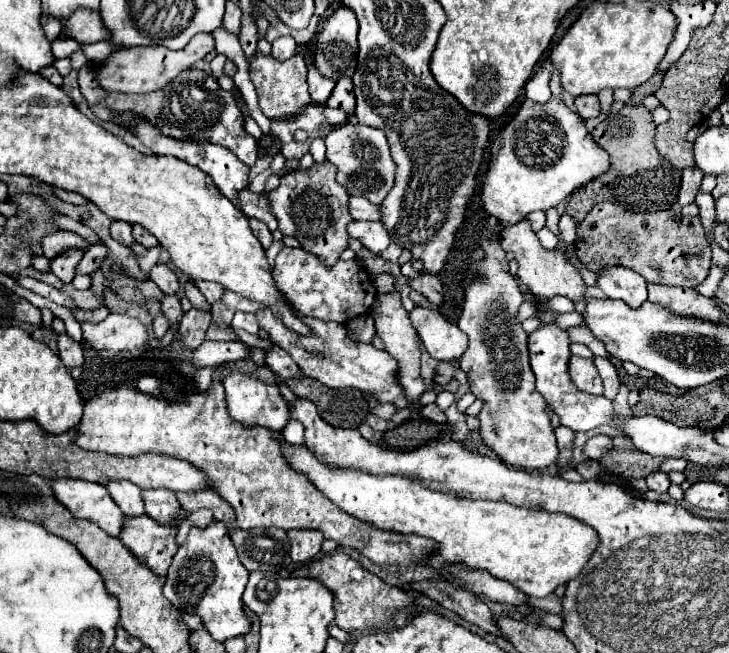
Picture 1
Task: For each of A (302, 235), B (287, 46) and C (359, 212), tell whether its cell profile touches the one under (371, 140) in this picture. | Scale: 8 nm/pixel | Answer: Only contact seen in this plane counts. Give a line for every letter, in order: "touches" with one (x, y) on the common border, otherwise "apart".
A: touches (336, 174)
B: apart
C: touches (365, 198)

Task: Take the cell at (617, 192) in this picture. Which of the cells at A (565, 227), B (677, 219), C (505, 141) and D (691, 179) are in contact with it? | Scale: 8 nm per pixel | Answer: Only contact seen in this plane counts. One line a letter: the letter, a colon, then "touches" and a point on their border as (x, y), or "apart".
A: touches (572, 217)
B: touches (624, 207)
C: touches (608, 162)
D: touches (679, 185)

